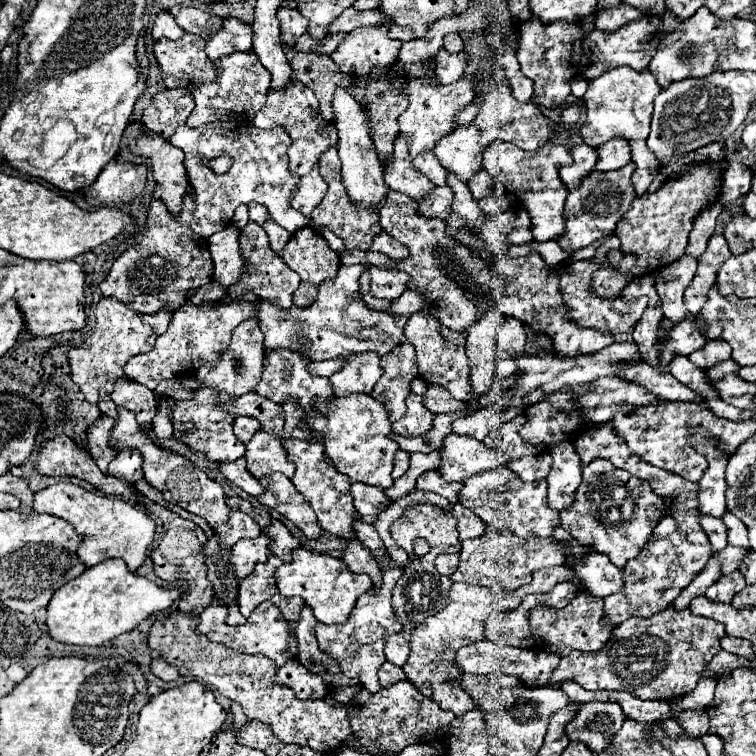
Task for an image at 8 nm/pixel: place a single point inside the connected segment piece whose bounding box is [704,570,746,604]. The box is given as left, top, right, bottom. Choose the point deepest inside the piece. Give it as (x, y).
(727, 587)

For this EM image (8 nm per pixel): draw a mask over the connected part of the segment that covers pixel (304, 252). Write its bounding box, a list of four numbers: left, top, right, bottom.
[282,226,340,306]

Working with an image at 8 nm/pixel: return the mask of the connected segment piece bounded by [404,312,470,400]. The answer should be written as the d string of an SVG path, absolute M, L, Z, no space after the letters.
M416 312L410 316L404 334L408 342L416 348L416 362L418 362L420 376L424 376L426 382L444 386L456 400L466 400L470 394L470 378L468 378L470 366L468 366L466 352L462 350L462 346L456 346L440 336L440 324L436 322L436 318L430 318L426 314L418 316Z

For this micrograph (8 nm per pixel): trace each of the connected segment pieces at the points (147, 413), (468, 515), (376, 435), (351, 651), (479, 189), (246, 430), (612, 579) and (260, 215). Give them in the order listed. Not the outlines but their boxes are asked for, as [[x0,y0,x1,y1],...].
[[110,380,156,422],[450,502,484,540],[306,394,398,488],[316,554,404,694],[468,170,494,202],[234,416,260,442],[574,552,624,598],[248,202,268,226]]

